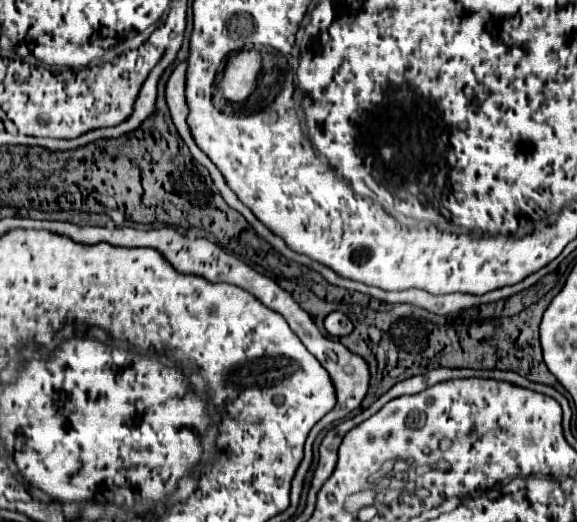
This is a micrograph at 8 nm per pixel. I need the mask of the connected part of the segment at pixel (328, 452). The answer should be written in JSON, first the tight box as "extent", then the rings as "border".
{"extent":[309,432,343,504],"border":[[[329,432],[325,434],[323,442],[321,442],[321,458],[311,482],[311,490],[309,490],[309,504],[311,500],[317,496],[317,492],[321,490],[321,486],[327,482],[327,478],[333,474],[335,466],[337,466],[337,450],[343,438],[329,438]]]}

